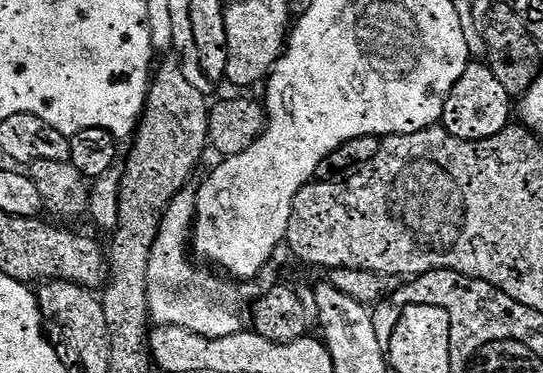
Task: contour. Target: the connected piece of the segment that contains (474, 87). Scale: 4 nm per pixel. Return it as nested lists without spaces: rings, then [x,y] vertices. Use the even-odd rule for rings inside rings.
[[[472,61],[457,80],[455,87],[449,92],[445,100],[445,108],[441,125],[453,136],[470,142],[480,142],[489,136],[497,136],[513,118],[513,99],[509,92],[501,85],[501,80],[493,76],[491,67],[482,61]],[[512,105],[512,106],[511,106]]]

